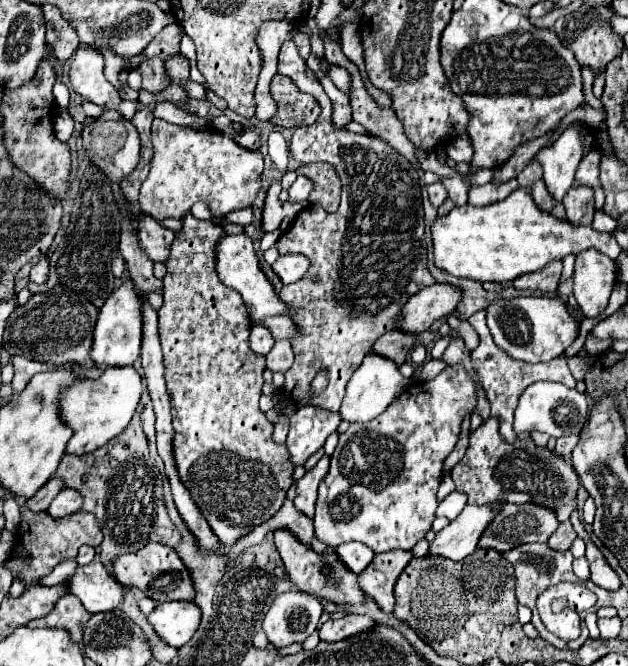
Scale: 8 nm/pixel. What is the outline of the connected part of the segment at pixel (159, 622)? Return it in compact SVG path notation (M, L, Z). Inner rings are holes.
M160 603L148 615L148 623L154 627L156 635L178 649L190 641L200 625L200 609L194 603Z

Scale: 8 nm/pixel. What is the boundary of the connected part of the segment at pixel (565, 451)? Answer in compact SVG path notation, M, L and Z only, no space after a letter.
M570 435L570 437L560 437L560 439L556 441L556 451L558 451L560 455L564 455L564 457L570 457L572 449L576 447L576 443L578 443L578 435Z

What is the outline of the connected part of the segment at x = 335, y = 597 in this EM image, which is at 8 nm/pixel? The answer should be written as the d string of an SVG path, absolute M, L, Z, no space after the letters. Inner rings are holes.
M276 531L274 533L274 543L278 547L278 553L286 565L286 571L288 575L298 581L294 583L298 589L306 591L306 593L312 593L316 597L322 597L322 599L328 599L328 601L334 601L334 603L350 603L350 605L358 605L364 601L364 591L360 589L358 585L358 579L352 571L348 571L344 567L344 563L340 563L340 559L336 559L336 553L334 549L328 549L324 555L318 555L314 553L312 549L308 549L306 545L298 543L290 533L284 533L284 531Z

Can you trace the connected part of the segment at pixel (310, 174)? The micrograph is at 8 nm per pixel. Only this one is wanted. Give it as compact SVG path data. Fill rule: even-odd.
M326 163L300 165L298 175L304 175L316 183L316 191L310 195L310 203L320 203L328 213L334 213L340 205L340 179Z

